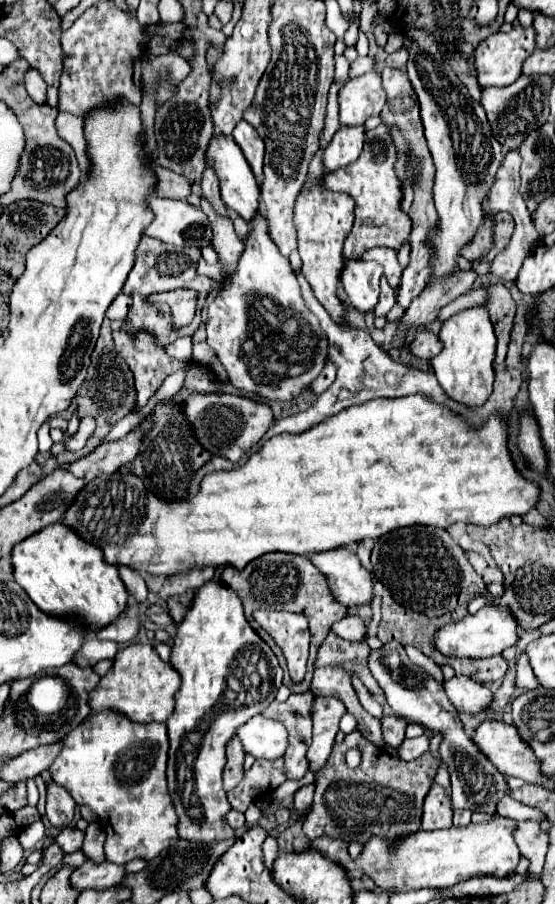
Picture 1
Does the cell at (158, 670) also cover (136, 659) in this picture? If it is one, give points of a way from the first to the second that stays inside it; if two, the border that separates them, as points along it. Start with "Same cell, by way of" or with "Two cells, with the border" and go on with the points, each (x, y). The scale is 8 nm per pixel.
Same cell, by way of (150, 658)

